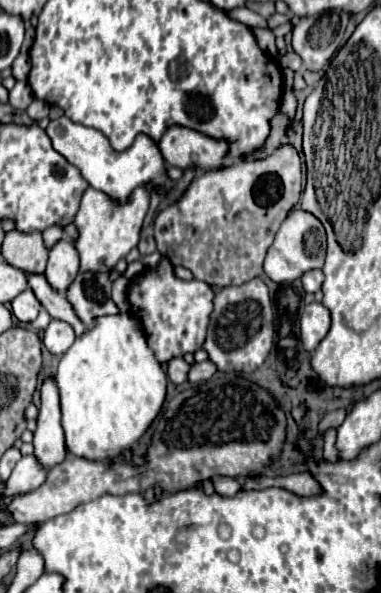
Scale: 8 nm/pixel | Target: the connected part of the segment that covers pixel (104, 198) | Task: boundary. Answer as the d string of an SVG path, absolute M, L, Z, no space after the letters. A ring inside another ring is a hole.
M144 185L136 187L124 205L108 197L106 193L94 187L88 187L82 195L80 209L74 217L74 225L80 231L80 237L74 243L80 253L80 269L82 271L110 271L118 259L126 257L130 249L138 245L140 229L148 213L148 203L150 203L150 191Z

